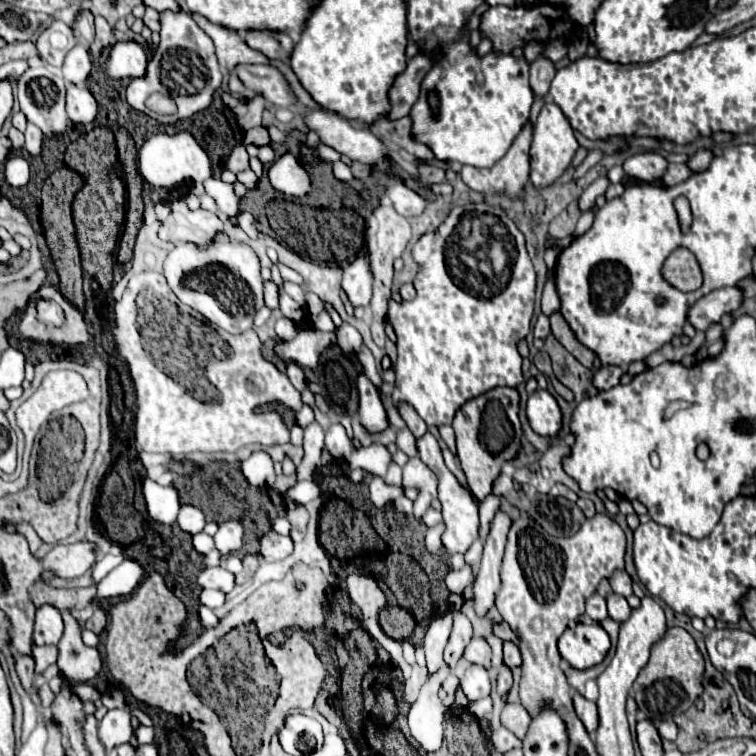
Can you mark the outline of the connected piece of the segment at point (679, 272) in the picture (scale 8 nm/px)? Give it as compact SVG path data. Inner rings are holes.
M677 248L669 254L661 268L661 276L681 292L697 290L703 282L699 262L687 248Z

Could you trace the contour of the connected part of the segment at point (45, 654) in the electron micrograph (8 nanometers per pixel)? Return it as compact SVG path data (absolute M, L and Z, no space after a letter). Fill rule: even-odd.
M35 646L31 656L35 660L35 672L41 674L41 670L57 662L57 646Z

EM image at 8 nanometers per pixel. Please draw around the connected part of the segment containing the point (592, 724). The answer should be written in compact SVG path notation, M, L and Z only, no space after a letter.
M573 690L573 704L575 704L575 712L577 712L579 720L585 724L587 732L589 732L589 734L593 734L593 732L597 730L597 722L599 722L595 702L585 700L579 692L575 692L575 690Z

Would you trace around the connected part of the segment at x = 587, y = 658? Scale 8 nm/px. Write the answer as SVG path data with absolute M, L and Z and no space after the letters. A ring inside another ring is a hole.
M577 622L569 626L559 638L561 656L579 670L603 662L609 652L609 646L609 634L601 628L601 624Z

